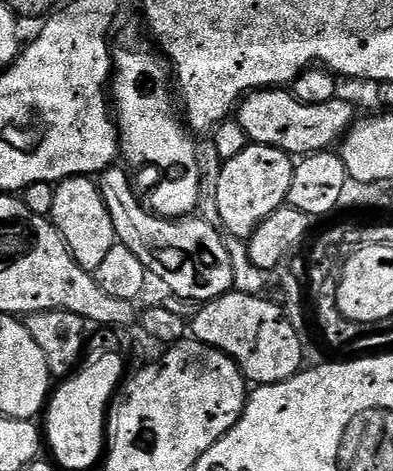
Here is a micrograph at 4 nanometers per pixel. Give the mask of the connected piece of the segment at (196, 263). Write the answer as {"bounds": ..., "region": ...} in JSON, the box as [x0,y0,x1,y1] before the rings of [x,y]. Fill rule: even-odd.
{"bounds":[98,165,233,304],"region":[[[115,165],[101,172],[98,191],[108,205],[117,242],[122,243],[146,266],[167,288],[169,294],[195,299],[199,304],[219,299],[233,288],[232,257],[223,232],[213,222],[205,223],[199,217],[184,219],[163,219],[138,204],[130,179]],[[223,239],[223,240],[222,240]]]}

